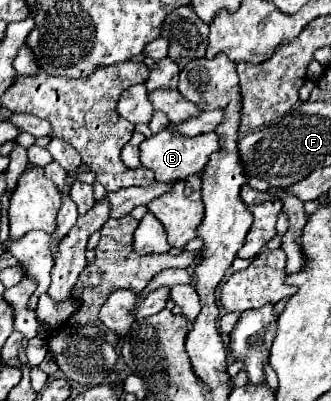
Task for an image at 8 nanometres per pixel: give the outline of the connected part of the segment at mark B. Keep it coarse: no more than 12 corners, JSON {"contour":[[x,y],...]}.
{"contour":[[168,129],[142,143],[142,167],[174,183],[200,173],[218,135],[184,139]]}

